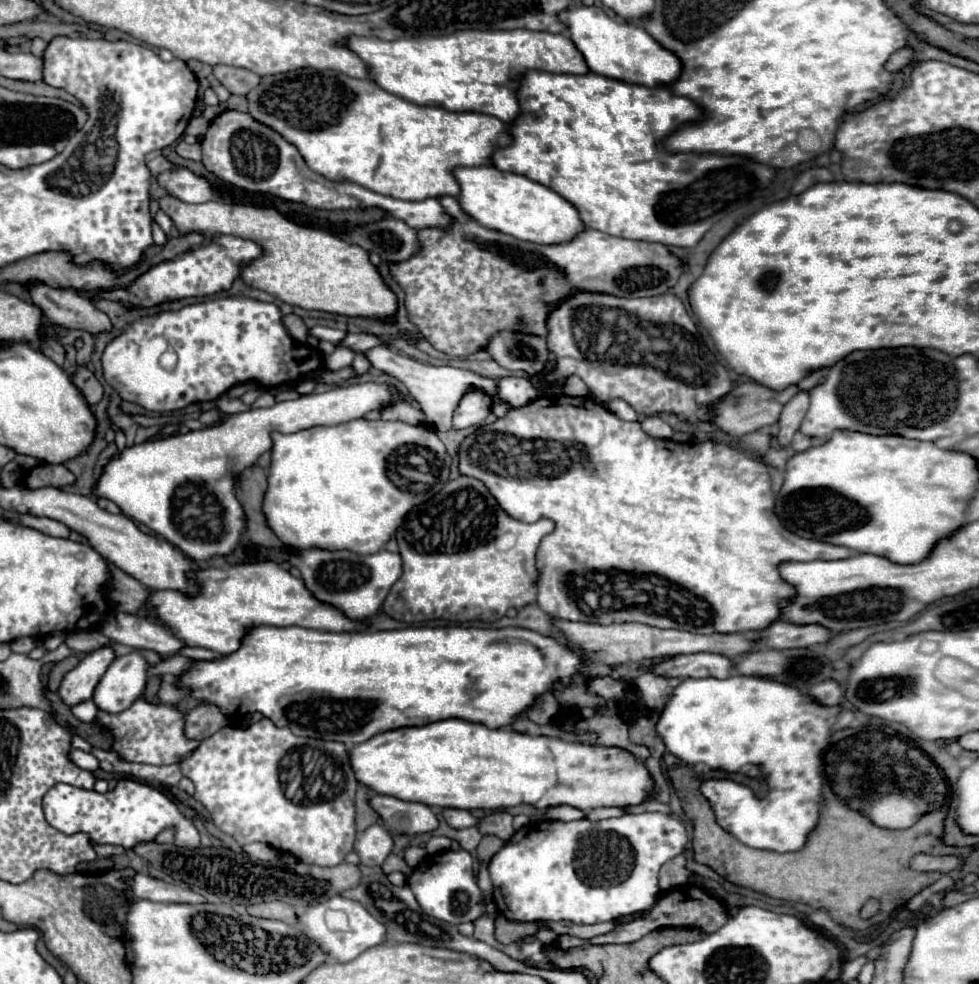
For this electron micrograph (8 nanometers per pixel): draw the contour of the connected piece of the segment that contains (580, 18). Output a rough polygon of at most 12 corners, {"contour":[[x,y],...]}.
{"contour":[[573,5],[569,37],[597,75],[673,85],[683,61],[641,25]]}

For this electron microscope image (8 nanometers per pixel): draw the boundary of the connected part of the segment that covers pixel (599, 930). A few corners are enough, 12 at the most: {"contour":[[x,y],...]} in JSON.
{"contour":[[567,923],[567,933],[581,939],[603,935],[615,923],[575,925]]}

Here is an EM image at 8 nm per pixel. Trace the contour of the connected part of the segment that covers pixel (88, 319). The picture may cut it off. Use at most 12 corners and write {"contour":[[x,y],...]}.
{"contour":[[25,283],[51,325],[109,333],[111,319],[77,291]]}

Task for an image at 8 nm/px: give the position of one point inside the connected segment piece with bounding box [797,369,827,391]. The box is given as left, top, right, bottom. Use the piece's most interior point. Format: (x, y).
(810, 381)

